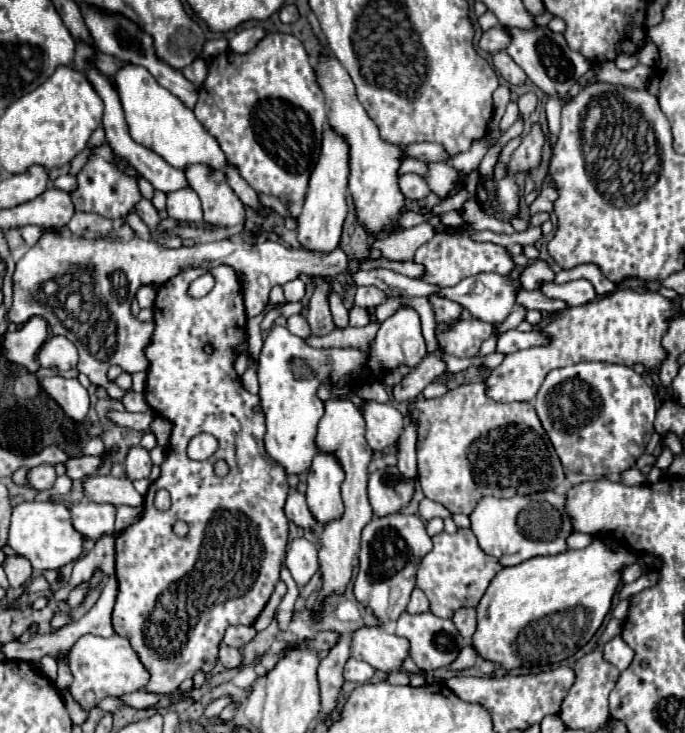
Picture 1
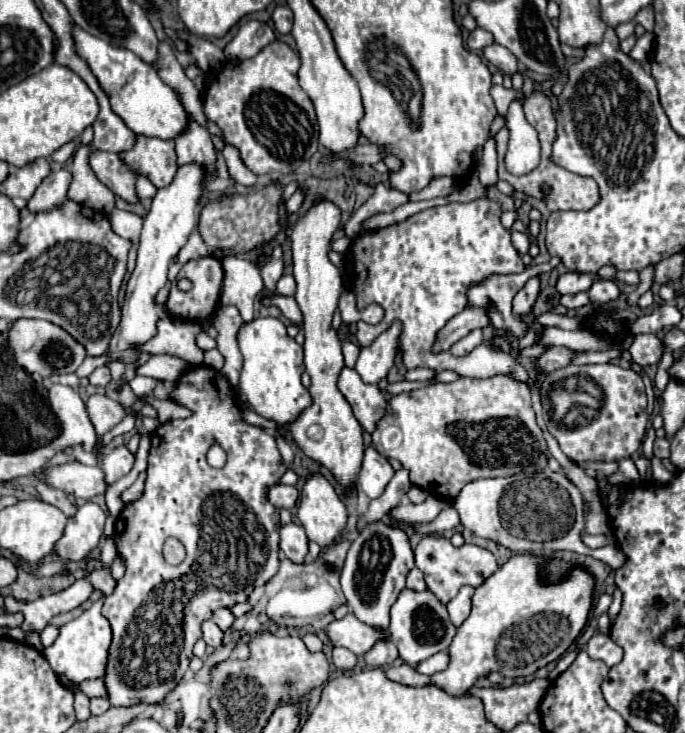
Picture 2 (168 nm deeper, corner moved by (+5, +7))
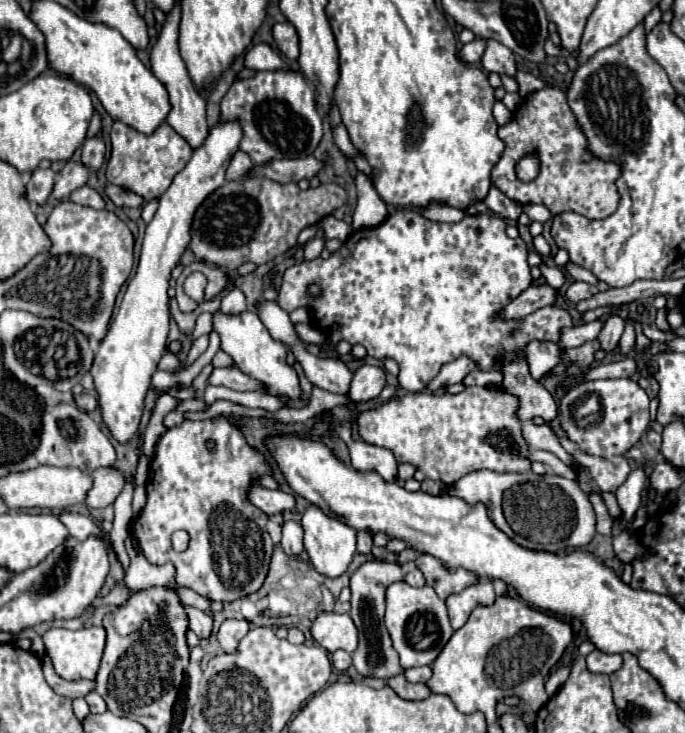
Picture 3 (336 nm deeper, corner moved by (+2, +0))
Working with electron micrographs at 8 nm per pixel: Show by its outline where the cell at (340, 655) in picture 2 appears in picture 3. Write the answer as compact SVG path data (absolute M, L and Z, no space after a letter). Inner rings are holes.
M335 651L331 655L331 663L337 671L347 671L347 667L351 665L351 655L347 651Z

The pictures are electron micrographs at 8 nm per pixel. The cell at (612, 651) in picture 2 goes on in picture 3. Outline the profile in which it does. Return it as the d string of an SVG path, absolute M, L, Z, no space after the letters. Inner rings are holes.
M597 649L587 655L587 669L589 669L591 673L611 675L611 673L615 673L621 665L623 665L621 655L607 655L607 653L601 653L601 651L597 651Z

